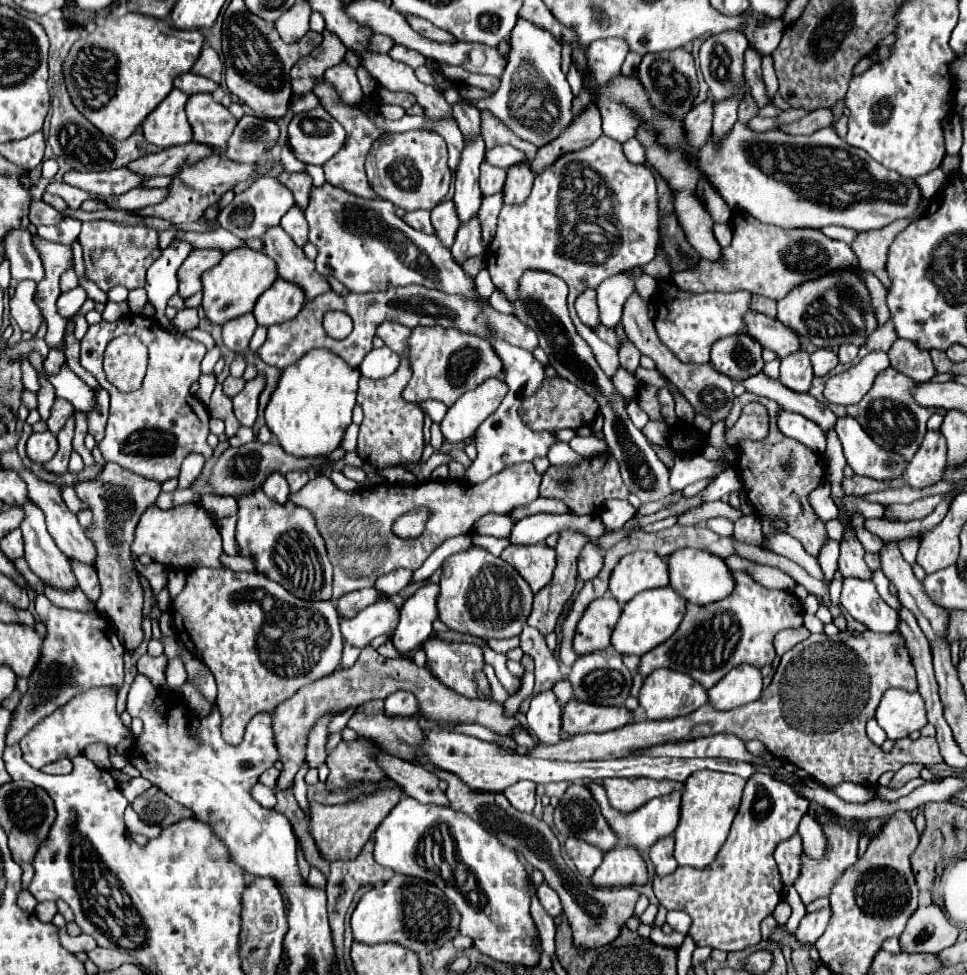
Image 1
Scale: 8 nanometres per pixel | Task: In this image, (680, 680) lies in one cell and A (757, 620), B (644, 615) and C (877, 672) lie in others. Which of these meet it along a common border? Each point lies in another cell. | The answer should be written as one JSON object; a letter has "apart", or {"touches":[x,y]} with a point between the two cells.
{"A":{"touches":[682,673]},"B":"apart","C":{"touches":[678,716]}}

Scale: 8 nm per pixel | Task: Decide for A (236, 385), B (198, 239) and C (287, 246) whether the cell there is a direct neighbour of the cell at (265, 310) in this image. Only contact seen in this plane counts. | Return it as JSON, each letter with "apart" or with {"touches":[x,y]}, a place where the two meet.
{"A":"apart","B":"apart","C":{"touches":[295,284]}}

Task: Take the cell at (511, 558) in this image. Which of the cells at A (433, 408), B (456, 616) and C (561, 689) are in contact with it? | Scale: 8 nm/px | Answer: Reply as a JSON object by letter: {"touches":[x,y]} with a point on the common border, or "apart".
{"A":"apart","B":{"touches":[523,579]},"C":"apart"}

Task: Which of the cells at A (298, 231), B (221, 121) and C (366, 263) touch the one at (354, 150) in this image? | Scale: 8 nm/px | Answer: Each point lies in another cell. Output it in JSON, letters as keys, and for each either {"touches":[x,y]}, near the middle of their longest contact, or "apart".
{"A":"apart","B":"apart","C":{"touches":[349,191]}}

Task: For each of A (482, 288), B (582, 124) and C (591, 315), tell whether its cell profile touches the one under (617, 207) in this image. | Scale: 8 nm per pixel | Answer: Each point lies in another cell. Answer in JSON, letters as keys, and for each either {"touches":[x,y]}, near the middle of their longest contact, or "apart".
{"A":{"touches":[490,278]},"B":{"touches":[569,151]},"C":{"touches":[576,309]}}

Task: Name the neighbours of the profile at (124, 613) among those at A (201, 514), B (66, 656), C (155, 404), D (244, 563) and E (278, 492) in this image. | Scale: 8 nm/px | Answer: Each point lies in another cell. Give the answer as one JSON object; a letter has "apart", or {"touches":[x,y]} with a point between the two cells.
{"A":{"touches":[135,529]},"B":{"touches":[110,625]},"C":{"touches":[134,472]},"D":"apart","E":"apart"}

